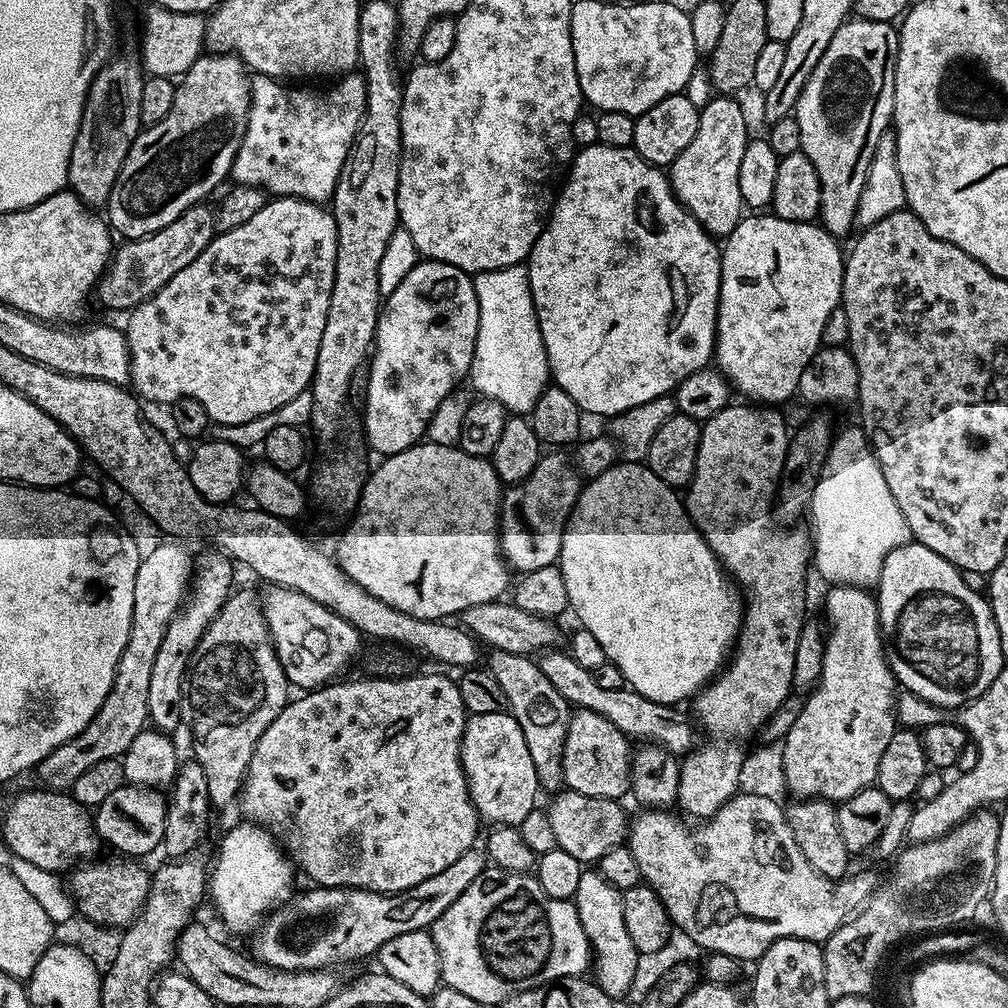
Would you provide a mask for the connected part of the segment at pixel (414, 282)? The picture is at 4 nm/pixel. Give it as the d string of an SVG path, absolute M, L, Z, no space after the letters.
M427 258L421 259L414 266L414 270L410 270L410 274L406 274L406 278L402 278L402 282L398 282L398 286L394 286L394 290L387 293L382 300L380 317L376 323L376 339L370 353L370 363L366 368L366 376L368 372L368 397L364 400L365 408L364 416L362 415L362 432L366 437L366 444L369 449L373 448L374 451L380 452L379 455L381 457L385 457L393 456L402 450L412 447L413 444L421 443L422 437L428 431L432 412L436 411L438 404L458 387L461 381L463 381L460 379L463 376L465 379L471 373L477 338L478 298L476 297L476 286L473 277L469 273L458 270L458 266L450 266L446 262L438 262L437 260Z

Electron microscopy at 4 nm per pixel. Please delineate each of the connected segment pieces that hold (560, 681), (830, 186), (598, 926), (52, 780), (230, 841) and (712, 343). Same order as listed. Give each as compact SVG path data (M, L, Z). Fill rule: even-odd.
M564 650L541 651L538 663L542 674L546 674L546 678L550 678L554 690L558 690L558 694L562 694L562 698L568 701L573 709L585 708L586 710L594 710L594 714L602 714L602 718L614 722L614 726L618 726L618 730L622 730L622 734L633 741L657 744L668 752L674 753L678 758L697 747L697 729L691 719L688 721L680 713L679 707L650 702L650 698L642 698L642 694L638 694L627 686L618 690L605 690L603 686L598 686L598 682L594 682L591 672L578 666L578 662L574 662L574 658Z
M863 18L845 20L810 74L795 106L794 115L798 118L798 130L802 134L800 151L806 154L806 158L810 158L810 162L814 162L814 170L818 170L822 186L818 220L829 234L837 238L844 238L856 224L858 198L862 198L862 186L866 182L874 150L894 120L898 91L894 86L894 74L899 41L899 31L889 22L874 22Z
M585 870L582 878L578 878L574 903L592 950L594 972L596 968L594 979L602 991L613 998L621 998L631 990L632 983L636 980L636 967L642 963L642 957L636 951L630 933L626 931L626 921L622 915L623 897L624 893L610 886L610 882L606 882L598 870Z
M160 542L149 547L138 566L138 574L134 578L130 638L126 642L126 650L122 650L122 658L118 658L118 670L114 674L110 694L106 694L106 702L102 702L98 714L94 714L94 718L81 732L46 754L46 758L42 758L42 762L34 769L35 775L40 775L44 783L41 785L45 789L71 790L78 778L98 762L121 759L130 742L134 742L134 738L138 738L138 734L148 724L146 697L150 690L154 657L158 655L158 646L162 646L162 638L166 638L166 626L170 626L190 591L194 571L193 553L188 553L183 543L164 543L168 544Z
M240 822L237 828L225 834L220 853L214 856L206 892L221 922L230 931L251 933L267 913L294 895L292 879L295 876L298 872L293 861L267 828Z
M594 143L581 147L575 153L574 159L566 173L566 179L563 181L562 187L559 189L556 202L552 206L552 212L548 215L548 222L544 225L542 234L538 238L538 242L534 242L531 254L528 255L526 267L528 277L530 278L530 294L534 298L534 310L538 318L538 326L542 330L542 342L546 346L546 358L548 359L548 371L551 379L554 381L555 387L566 390L566 394L570 394L570 398L574 398L574 402L580 408L581 413L592 416L605 416L611 418L622 414L626 410L630 410L634 406L642 406L642 402L650 402L659 396L669 395L682 382L682 378L686 378L690 374L694 374L694 370L702 370L709 367L710 361L714 356L716 346L716 311L718 310L718 302L720 301L720 254L721 249L718 247L717 241L712 235L706 231L704 227L693 218L690 213L684 209L678 202L678 198L672 193L672 182L667 175L664 176L659 167L655 164L649 164L637 154L636 149L631 148L615 148L614 146L606 146L602 143Z

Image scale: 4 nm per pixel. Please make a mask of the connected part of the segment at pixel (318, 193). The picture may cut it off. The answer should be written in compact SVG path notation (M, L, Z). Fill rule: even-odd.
M353 70L337 79L329 88L304 88L308 86L293 86L288 82L276 80L273 76L253 75L250 80L248 90L248 121L246 122L246 134L238 146L238 154L232 163L231 179L237 184L254 186L260 188L265 194L278 196L298 196L302 200L313 200L315 204L324 204L331 201L338 178L342 174L342 166L350 154L350 146L354 142L357 130L360 129L360 123L366 110L366 82L359 71Z

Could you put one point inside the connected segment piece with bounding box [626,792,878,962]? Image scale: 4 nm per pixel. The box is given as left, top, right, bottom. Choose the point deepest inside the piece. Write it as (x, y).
(735, 884)

